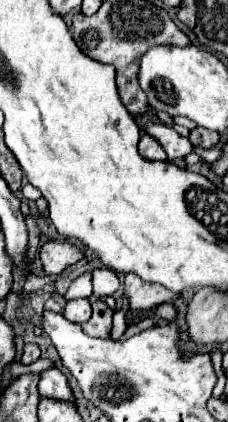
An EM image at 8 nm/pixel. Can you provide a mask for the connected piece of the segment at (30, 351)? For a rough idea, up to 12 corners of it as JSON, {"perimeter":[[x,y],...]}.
{"perimeter":[[34,342],[24,346],[22,362],[32,364],[40,358],[40,346]]}

